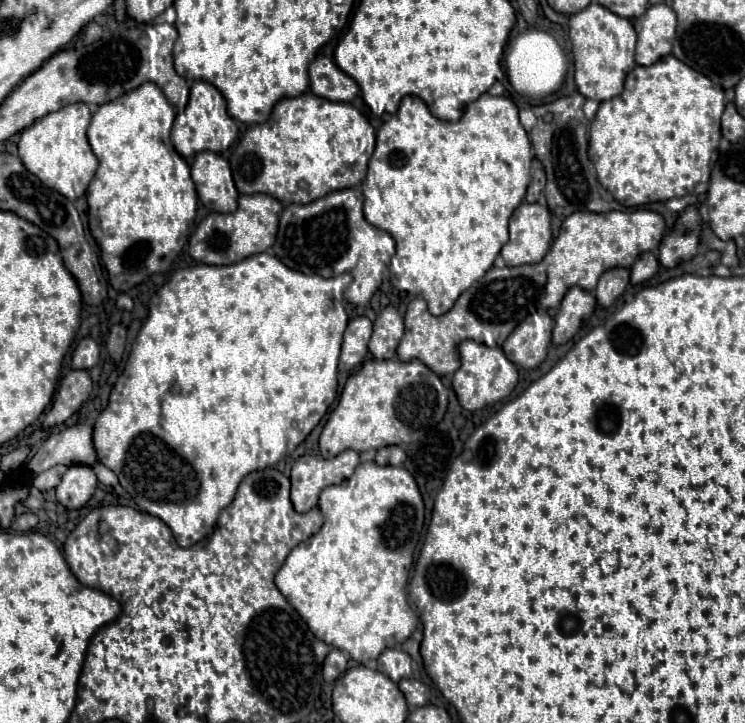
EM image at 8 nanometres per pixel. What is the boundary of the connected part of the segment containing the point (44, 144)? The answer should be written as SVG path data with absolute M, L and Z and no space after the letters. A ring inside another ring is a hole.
M70 103L34 121L30 127L26 127L20 133L20 141L18 141L18 155L26 165L26 169L38 175L42 183L54 187L54 191L62 193L70 201L86 193L88 183L92 181L94 171L98 169L98 159L86 139L86 129L90 125L90 119L92 113L86 107L86 103Z

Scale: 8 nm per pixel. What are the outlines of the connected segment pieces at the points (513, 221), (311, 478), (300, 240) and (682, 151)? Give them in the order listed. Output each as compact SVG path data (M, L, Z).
M522 203L510 217L510 241L500 255L506 265L518 267L538 263L548 253L552 241L550 211L540 203Z
M344 451L332 459L302 455L292 465L290 499L298 513L306 513L318 505L318 495L328 485L338 485L348 479L360 457L356 451Z
M350 187L342 191L332 191L322 199L316 199L308 205L288 205L282 215L280 215L280 229L278 229L278 239L272 247L274 255L290 269L308 273L308 275L320 275L320 277L334 277L340 273L352 273L354 281L350 283L348 293L344 295L346 301L352 305L366 305L376 289L382 285L384 269L390 265L390 257L396 251L396 243L390 233L372 227L364 215L362 215L362 203L364 195L360 187Z
M674 55L662 57L650 67L634 67L624 83L624 91L600 103L596 117L590 123L588 157L594 163L598 181L624 207L638 207L656 201L668 201L692 193L696 183L706 183L712 165L718 159L720 117L726 105L722 87L702 73L686 67Z

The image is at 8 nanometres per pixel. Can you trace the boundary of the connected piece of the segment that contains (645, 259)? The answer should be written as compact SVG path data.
M642 253L630 269L630 283L636 285L636 283L648 281L658 271L658 267L660 265L658 265L658 259L654 253Z

